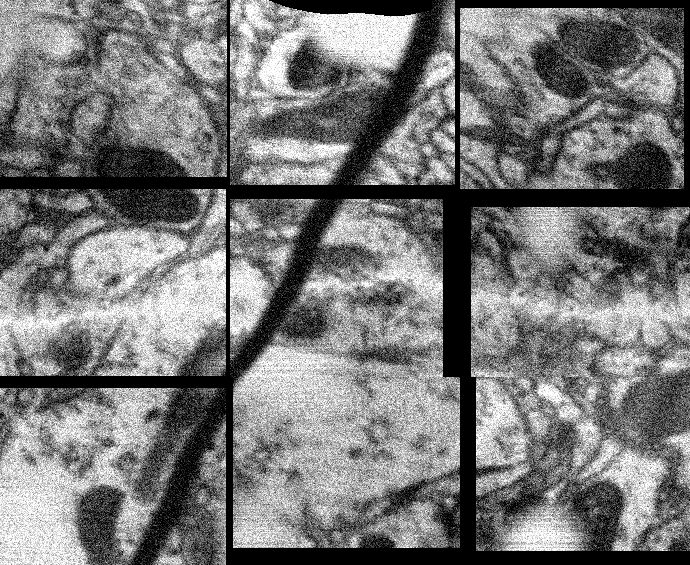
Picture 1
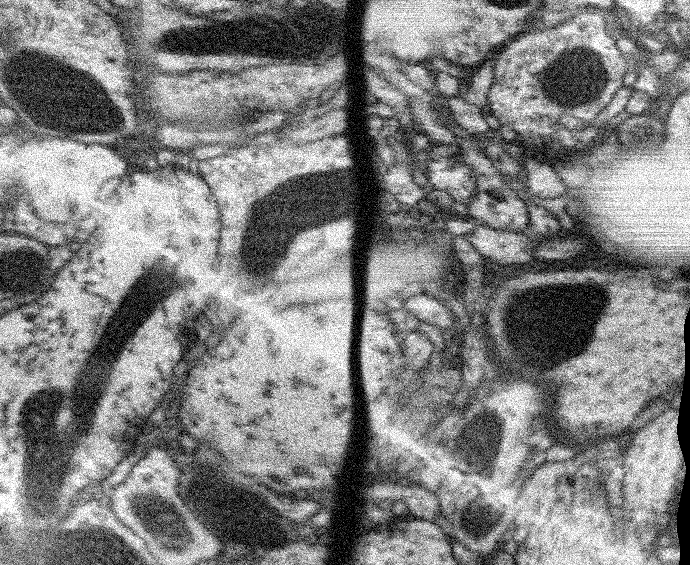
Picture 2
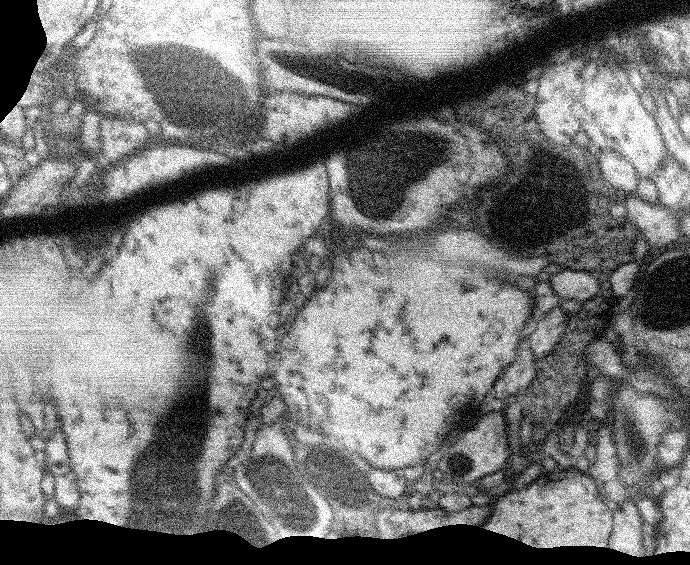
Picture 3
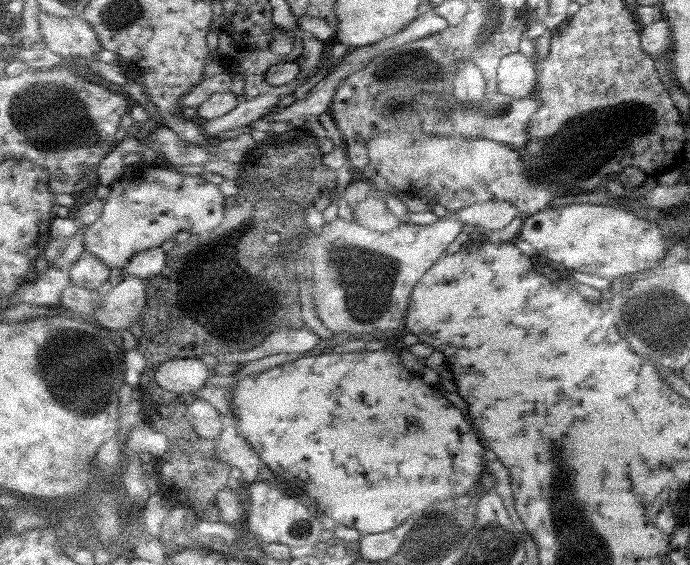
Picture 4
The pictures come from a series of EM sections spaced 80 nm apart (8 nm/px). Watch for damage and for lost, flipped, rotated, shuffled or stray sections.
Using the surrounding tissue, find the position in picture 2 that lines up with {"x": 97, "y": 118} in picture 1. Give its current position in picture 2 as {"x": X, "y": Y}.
{"x": 11, "y": 39}

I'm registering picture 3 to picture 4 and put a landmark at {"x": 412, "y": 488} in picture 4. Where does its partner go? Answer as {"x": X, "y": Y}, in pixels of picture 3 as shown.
{"x": 349, "y": 428}

